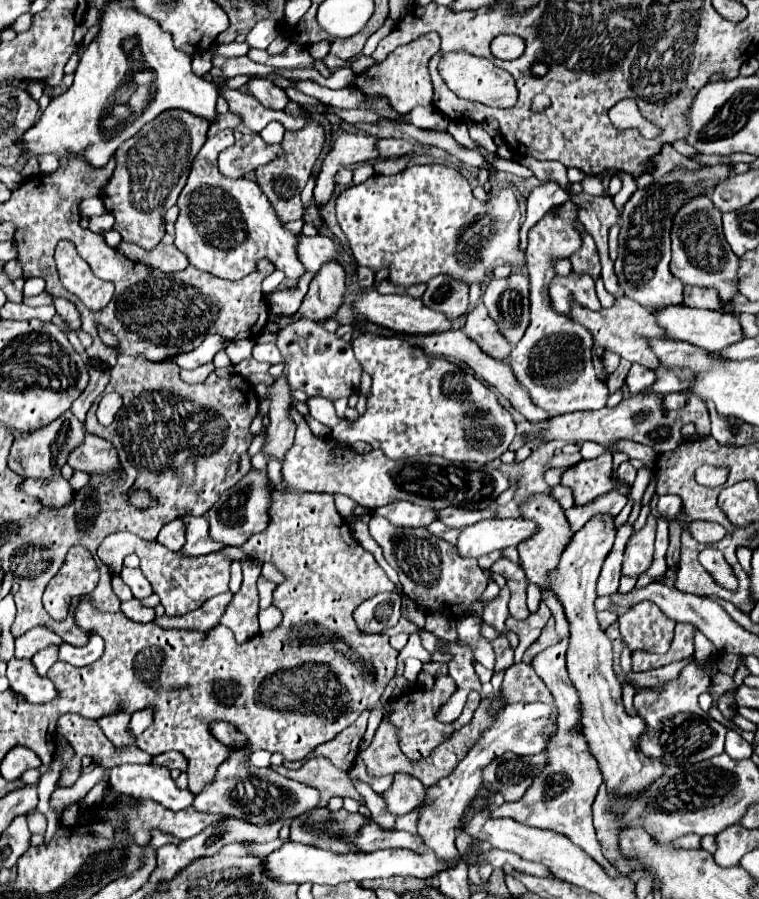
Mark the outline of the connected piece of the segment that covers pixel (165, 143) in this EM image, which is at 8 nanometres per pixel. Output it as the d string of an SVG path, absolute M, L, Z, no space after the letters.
M170 110L144 124L130 140L120 144L114 174L102 186L100 200L106 210L116 216L116 230L124 242L150 250L162 240L166 234L164 214L176 204L190 174L192 160L206 142L208 128L210 122L204 118L184 110Z

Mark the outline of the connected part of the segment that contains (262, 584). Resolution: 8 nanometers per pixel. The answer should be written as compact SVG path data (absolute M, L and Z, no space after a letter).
M260 576L258 580L258 592L260 592L260 608L268 608L272 604L272 592L278 584L266 580L264 576Z

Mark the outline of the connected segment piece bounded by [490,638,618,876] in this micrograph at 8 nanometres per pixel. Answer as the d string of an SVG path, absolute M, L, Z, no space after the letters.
M568 638L540 652L532 660L532 668L552 692L556 700L556 708L558 708L558 732L546 750L548 766L540 772L540 776L534 778L534 784L518 802L506 802L494 808L490 816L512 818L520 824L560 832L568 836L576 846L580 846L586 854L590 854L594 860L598 860L610 876L618 876L618 870L602 856L602 848L600 848L600 842L596 840L596 832L592 826L592 802L596 798L598 786L602 784L602 778L600 778L600 768L596 764L596 758L592 758L592 754L588 752L588 742L584 740L584 734L576 730L582 726L580 698L576 694L572 680L568 678L566 650L568 650Z

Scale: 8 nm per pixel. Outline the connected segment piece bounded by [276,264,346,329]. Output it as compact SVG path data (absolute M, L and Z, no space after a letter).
M324 264L310 282L310 290L304 296L299 310L292 316L276 317L282 329L298 318L324 322L336 314L344 300L344 268L340 264Z

